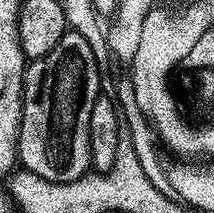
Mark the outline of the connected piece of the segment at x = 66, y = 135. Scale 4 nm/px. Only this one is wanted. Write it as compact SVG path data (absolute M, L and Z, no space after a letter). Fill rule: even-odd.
M66 30L65 36L59 41L59 45L55 45L55 49L51 49L51 53L47 53L43 57L32 60L25 69L25 83L21 87L21 124L17 130L17 157L22 167L30 175L38 175L52 183L70 183L75 181L80 175L86 174L90 170L89 165L89 122L91 121L91 108L95 106L98 95L102 94L101 77L103 72L97 68L95 61L95 53L91 49L91 45L87 45L87 41L83 41L83 37L79 37L79 33L73 30Z

